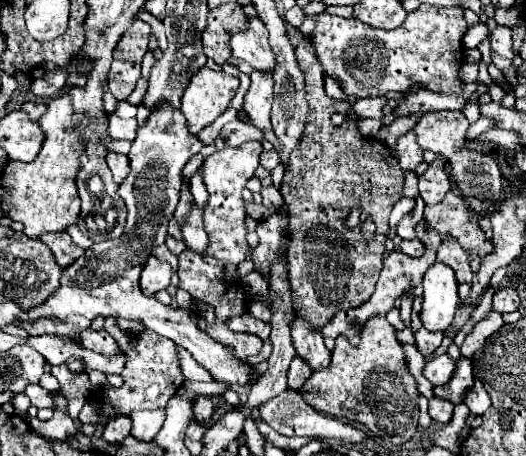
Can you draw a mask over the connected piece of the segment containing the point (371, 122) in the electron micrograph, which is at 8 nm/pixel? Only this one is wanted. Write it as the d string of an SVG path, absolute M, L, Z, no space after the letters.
M360 117L358 119L358 129L360 129L360 133L364 137L374 137L380 127L382 127L382 123L376 121L376 119L366 119L366 117Z

